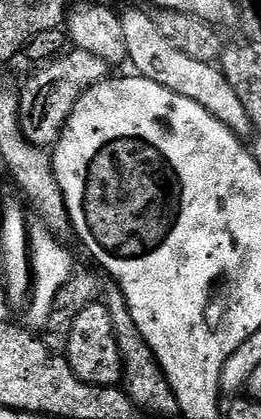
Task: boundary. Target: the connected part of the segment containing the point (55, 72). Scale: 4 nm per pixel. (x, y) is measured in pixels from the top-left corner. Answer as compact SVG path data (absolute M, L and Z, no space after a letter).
M73 48L71 52L57 55L41 64L37 68L40 70L20 89L20 130L39 149L55 146L60 140L60 134L64 132L68 116L72 114L74 103L78 103L86 90L105 80L110 73L107 61L78 48Z

